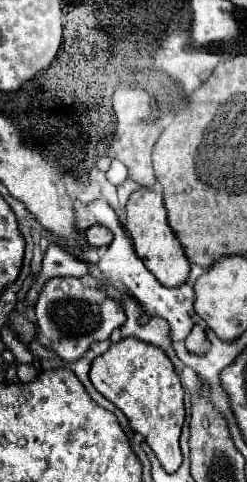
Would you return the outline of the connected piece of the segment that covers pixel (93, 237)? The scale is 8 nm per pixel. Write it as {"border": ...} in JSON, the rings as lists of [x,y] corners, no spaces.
{"border":[[[91,226],[85,230],[85,236],[87,236],[87,242],[91,246],[107,246],[111,240],[113,240],[113,234],[111,230],[107,230],[105,226]]]}

